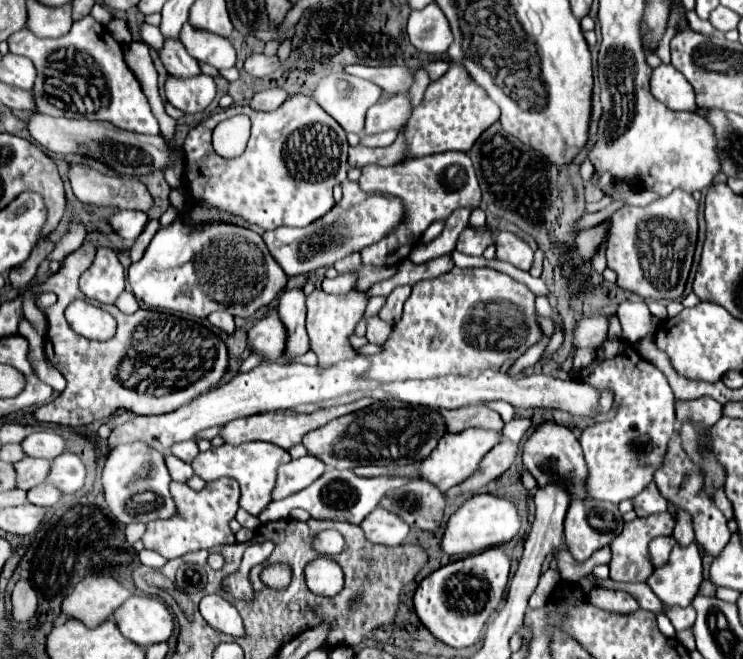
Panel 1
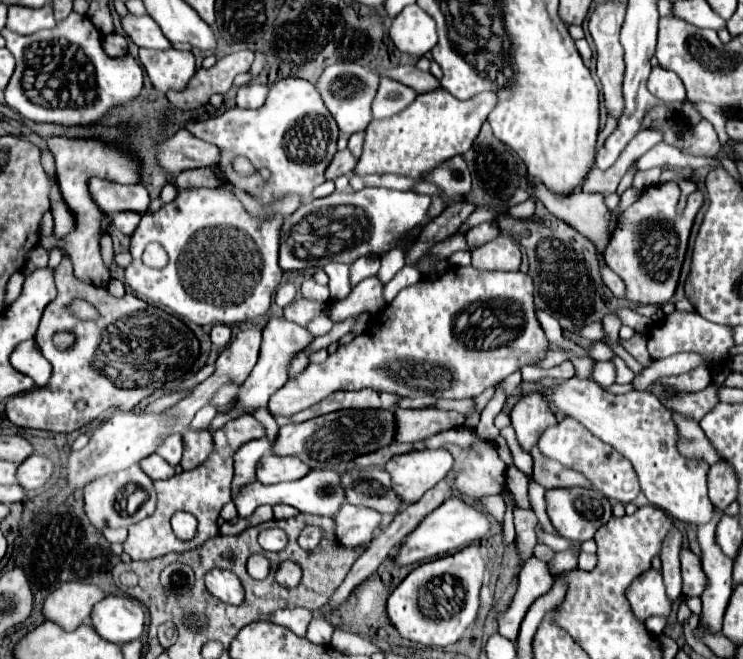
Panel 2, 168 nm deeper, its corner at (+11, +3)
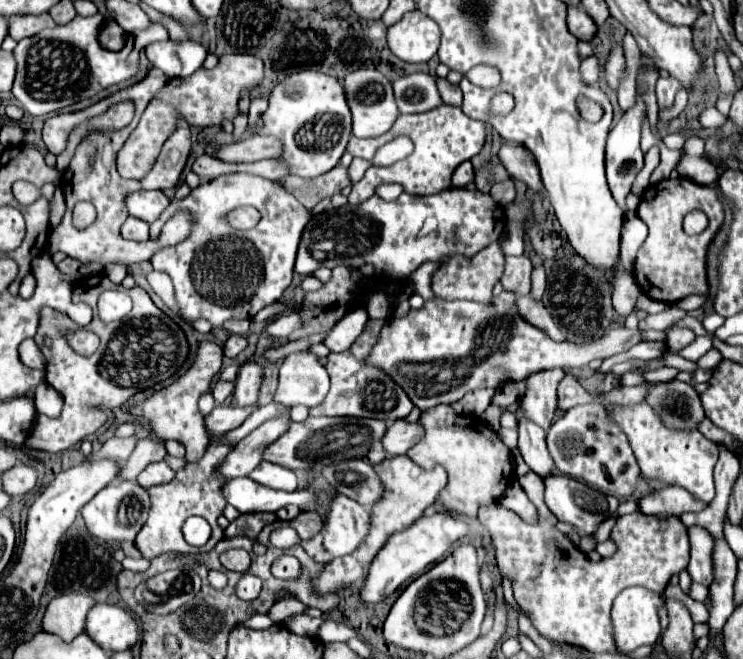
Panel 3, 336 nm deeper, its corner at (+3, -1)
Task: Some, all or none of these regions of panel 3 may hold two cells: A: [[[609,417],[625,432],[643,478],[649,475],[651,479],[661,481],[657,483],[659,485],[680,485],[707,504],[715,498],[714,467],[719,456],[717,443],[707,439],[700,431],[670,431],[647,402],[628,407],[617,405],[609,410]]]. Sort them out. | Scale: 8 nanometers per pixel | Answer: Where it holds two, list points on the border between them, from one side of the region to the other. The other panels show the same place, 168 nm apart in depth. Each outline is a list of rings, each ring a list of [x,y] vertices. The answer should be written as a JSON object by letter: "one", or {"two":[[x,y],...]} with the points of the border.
{"A":"one"}

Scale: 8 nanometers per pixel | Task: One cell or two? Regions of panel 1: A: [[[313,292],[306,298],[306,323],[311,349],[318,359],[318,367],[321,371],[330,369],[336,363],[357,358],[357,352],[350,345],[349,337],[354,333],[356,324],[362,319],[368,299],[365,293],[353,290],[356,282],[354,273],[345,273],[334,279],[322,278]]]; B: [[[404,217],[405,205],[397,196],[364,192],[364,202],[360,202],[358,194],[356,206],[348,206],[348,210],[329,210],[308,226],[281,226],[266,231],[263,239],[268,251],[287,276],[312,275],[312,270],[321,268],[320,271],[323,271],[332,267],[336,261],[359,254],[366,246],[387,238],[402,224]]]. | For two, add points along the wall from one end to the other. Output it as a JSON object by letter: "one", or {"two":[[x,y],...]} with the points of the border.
{"A":{"two":[[318,287],[325,293],[332,294],[343,294],[350,289],[352,290]]},"B":"one"}

